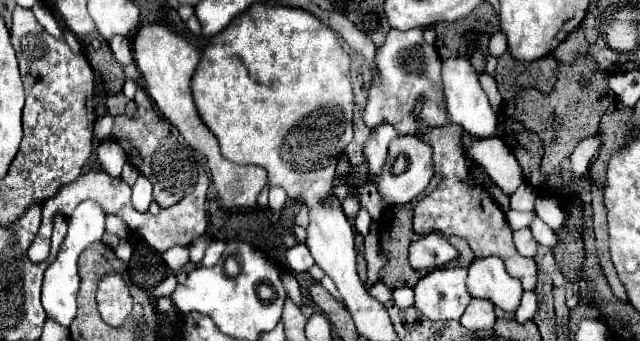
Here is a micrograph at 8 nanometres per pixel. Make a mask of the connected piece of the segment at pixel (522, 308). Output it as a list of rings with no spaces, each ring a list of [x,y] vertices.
[[[526,291],[526,293],[522,295],[522,301],[520,301],[518,309],[516,309],[516,317],[514,317],[514,319],[516,319],[518,323],[530,321],[530,319],[534,317],[534,313],[536,313],[536,307],[538,307],[538,299],[536,299],[534,291]]]

